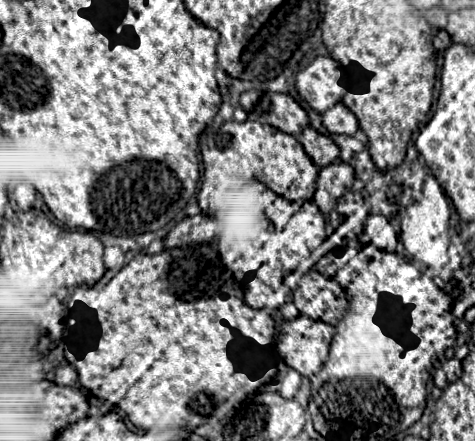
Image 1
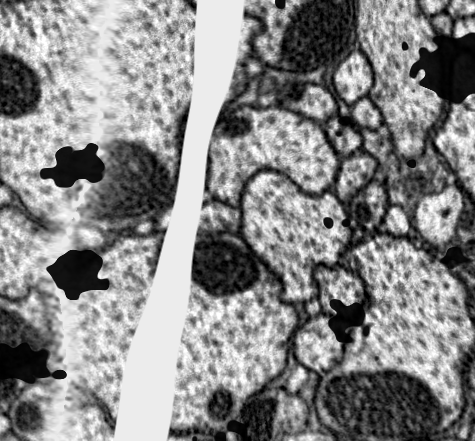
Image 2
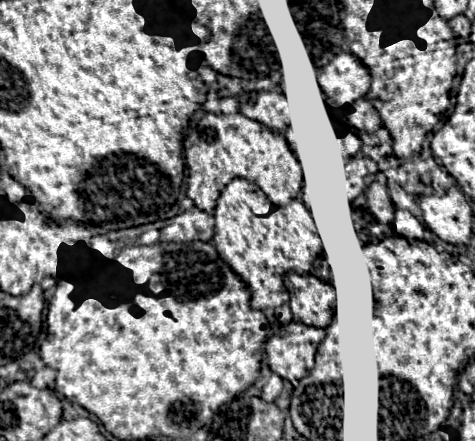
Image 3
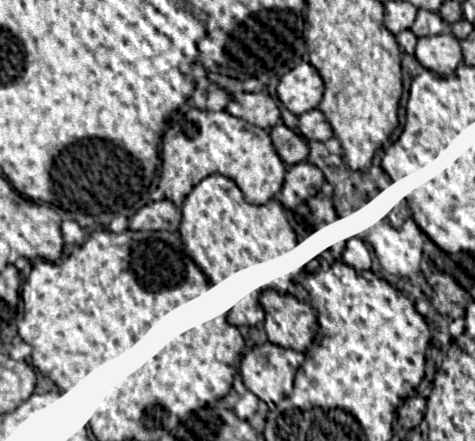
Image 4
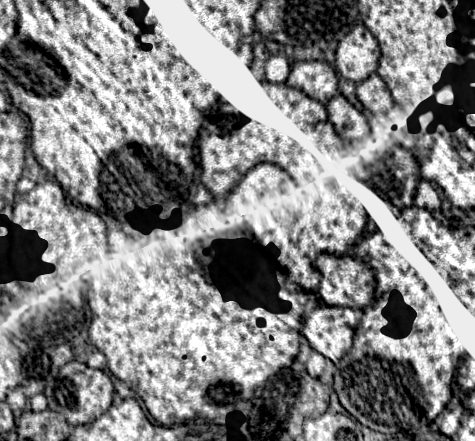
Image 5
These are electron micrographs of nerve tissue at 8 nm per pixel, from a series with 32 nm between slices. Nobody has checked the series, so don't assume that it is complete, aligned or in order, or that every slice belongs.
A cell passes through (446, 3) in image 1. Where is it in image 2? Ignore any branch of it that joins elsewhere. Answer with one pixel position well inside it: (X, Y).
(462, 5)

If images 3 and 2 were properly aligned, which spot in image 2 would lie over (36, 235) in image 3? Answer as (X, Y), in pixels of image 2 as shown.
(24, 239)

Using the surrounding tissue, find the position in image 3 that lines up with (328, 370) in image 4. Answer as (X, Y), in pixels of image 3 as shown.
(382, 338)

